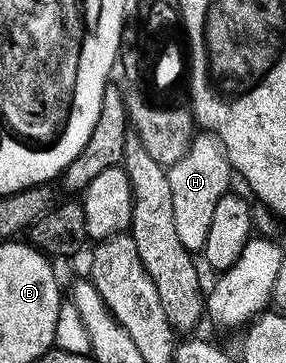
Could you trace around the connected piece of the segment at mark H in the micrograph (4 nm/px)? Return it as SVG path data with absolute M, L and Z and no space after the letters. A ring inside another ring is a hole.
M205 130L195 135L184 158L167 169L176 234L179 235L180 242L192 254L201 253L205 249L208 242L208 230L212 226L214 216L230 191L231 171L226 147L222 145L218 136Z

